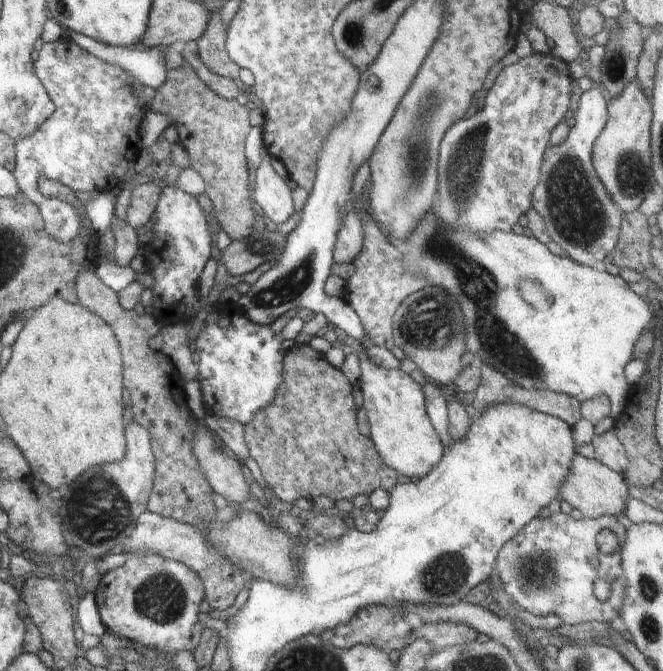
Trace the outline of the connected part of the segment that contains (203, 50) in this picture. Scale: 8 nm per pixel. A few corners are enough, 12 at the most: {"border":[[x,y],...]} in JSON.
{"border":[[214,6],[197,41],[211,72],[234,81],[239,67],[226,53],[226,28]]}

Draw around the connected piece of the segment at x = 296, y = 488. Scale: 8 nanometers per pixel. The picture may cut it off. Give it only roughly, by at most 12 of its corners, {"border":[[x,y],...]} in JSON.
{"border":[[309,345],[286,402],[244,424],[282,502],[335,502],[401,477],[360,434],[352,386]]}

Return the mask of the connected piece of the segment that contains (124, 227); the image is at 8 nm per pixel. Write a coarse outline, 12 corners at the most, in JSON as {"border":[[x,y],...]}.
{"border":[[115,214],[111,260],[129,267],[144,246],[139,234]]}

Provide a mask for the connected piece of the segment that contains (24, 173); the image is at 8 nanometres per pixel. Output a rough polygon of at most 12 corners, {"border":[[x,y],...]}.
{"border":[[69,38],[36,73],[55,114],[15,139],[15,177],[45,232],[72,241],[75,208],[38,190],[118,189],[148,110],[130,74]]}

